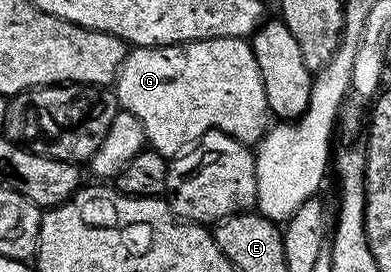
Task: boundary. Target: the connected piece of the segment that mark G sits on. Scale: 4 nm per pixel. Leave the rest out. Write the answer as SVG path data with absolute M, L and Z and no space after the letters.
M201 39L177 47L134 47L118 70L116 98L121 110L132 113L144 125L147 144L167 157L181 155L210 131L223 131L254 145L272 123L260 65L256 65L254 51L246 39Z

